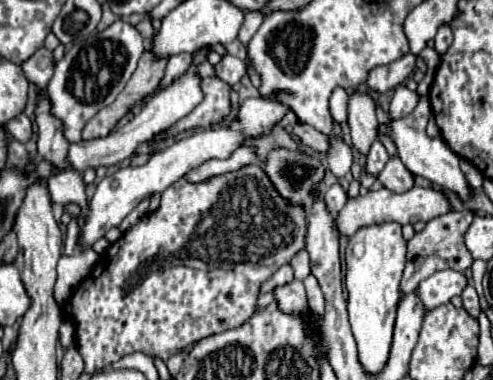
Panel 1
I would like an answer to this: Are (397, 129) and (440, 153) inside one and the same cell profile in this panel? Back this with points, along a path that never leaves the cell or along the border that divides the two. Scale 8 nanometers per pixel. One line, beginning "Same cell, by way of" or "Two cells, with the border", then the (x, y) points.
Same cell, by way of (437, 156)

